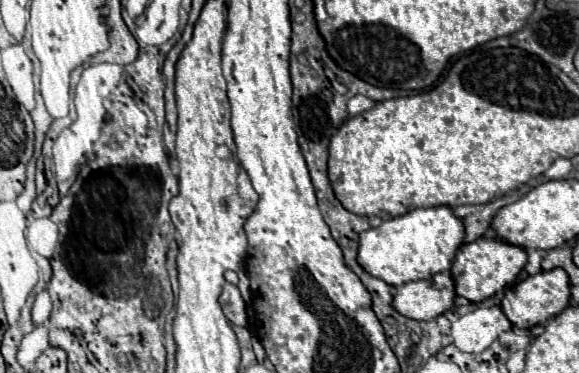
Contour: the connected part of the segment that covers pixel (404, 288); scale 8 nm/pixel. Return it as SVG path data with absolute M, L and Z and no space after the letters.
M436 274L428 280L402 284L394 290L392 308L412 320L432 320L454 302L454 280L450 274Z

